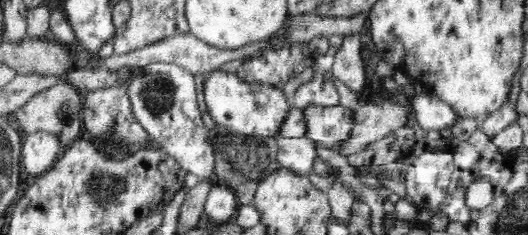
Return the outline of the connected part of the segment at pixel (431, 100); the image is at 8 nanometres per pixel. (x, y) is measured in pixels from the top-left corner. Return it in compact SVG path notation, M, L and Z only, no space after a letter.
M434 94L415 95L410 99L413 120L420 123L426 130L442 130L456 126L463 116L447 102L440 100Z

